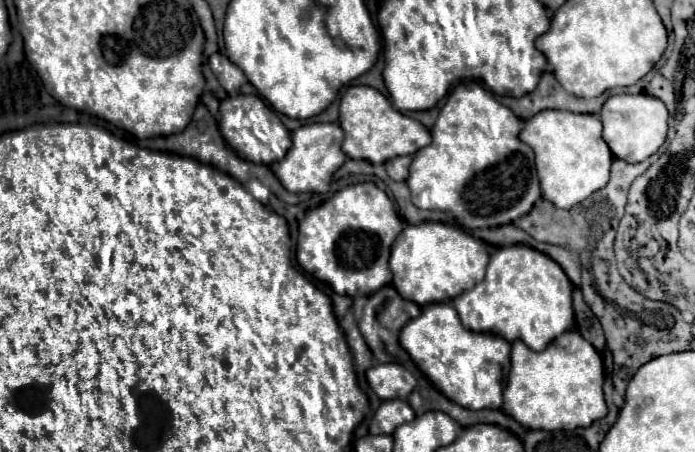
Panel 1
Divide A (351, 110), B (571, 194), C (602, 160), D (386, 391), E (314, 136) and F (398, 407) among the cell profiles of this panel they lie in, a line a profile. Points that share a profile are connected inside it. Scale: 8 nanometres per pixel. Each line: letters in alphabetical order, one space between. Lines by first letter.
A
B C
D
E
F

